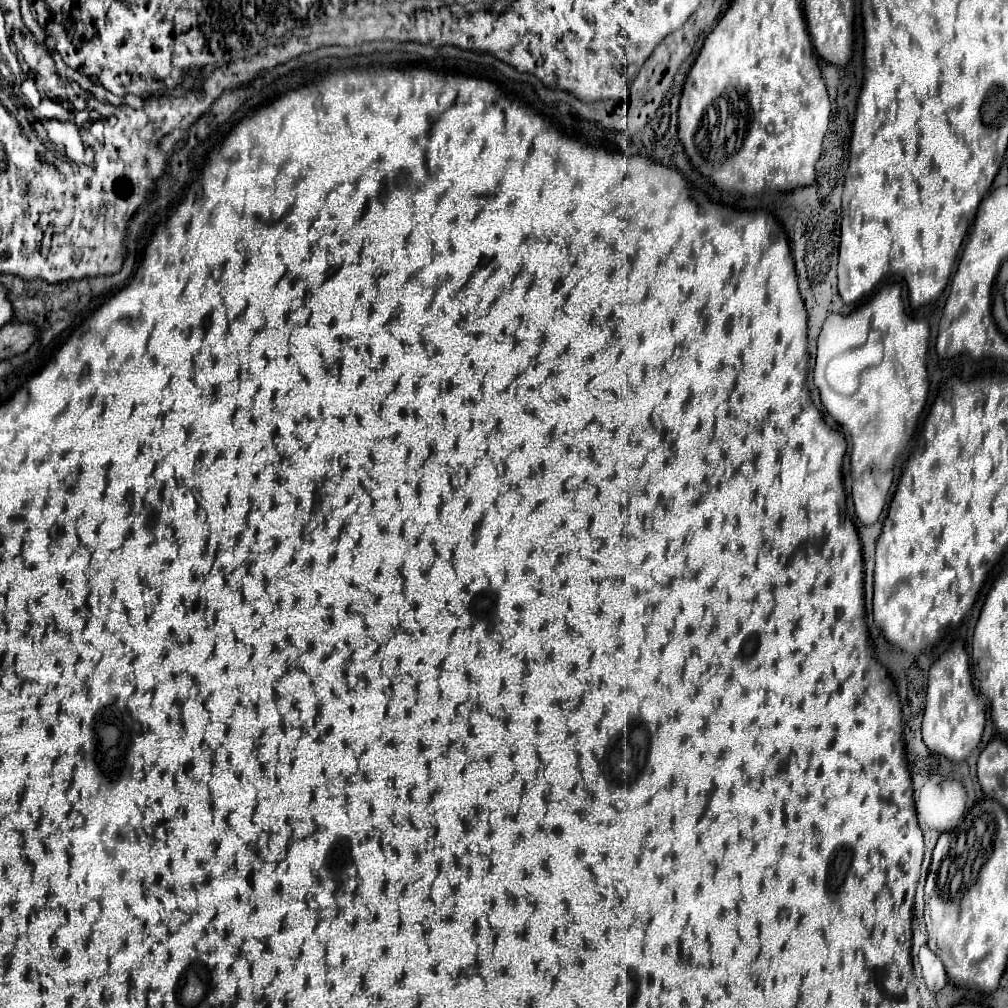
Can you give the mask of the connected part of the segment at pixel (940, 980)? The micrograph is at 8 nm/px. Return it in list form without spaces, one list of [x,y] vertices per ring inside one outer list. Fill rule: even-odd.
[[[923,946],[919,950],[919,964],[921,964],[923,978],[925,978],[925,984],[929,986],[929,990],[937,992],[947,984],[947,972],[943,968],[943,962],[927,946]]]

